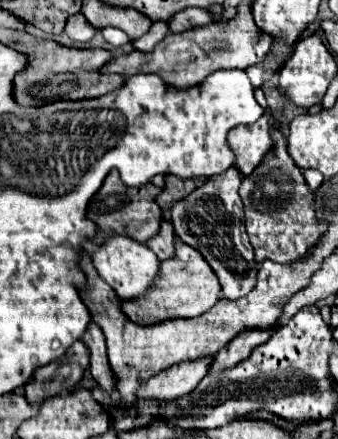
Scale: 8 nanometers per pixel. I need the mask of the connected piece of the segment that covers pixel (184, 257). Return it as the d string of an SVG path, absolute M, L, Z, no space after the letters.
M177 239L175 243L175 259L167 259L161 263L159 283L151 289L151 295L143 295L143 299L135 299L131 303L123 301L125 315L137 325L157 325L175 317L197 317L211 309L221 297L221 283L215 277L215 271L207 263L207 259L195 251L195 247Z

